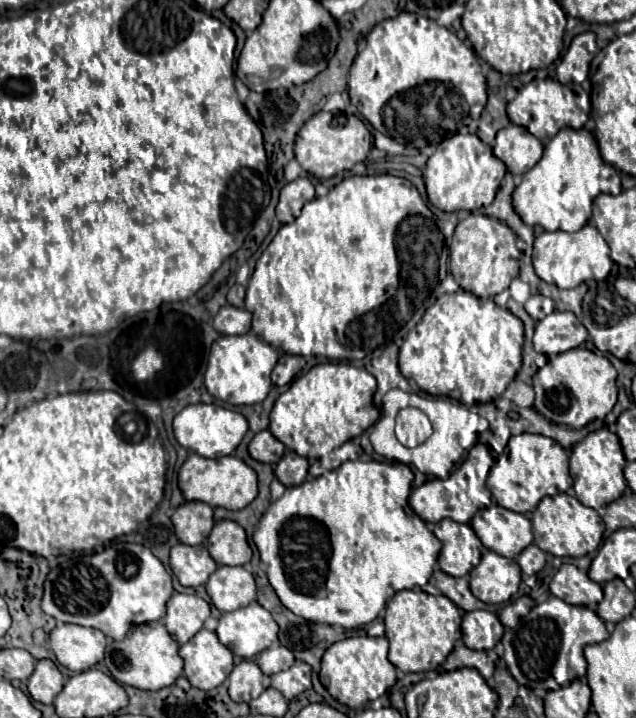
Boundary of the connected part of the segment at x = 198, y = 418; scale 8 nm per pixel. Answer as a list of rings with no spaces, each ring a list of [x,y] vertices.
[[[190,404],[174,418],[174,436],[182,448],[188,452],[196,452],[206,458],[228,456],[236,450],[248,430],[248,422],[242,414],[232,412],[228,408],[216,404]]]

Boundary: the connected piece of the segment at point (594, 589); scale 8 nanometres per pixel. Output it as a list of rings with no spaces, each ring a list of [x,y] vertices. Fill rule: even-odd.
[[[562,564],[550,582],[550,592],[568,604],[586,606],[596,610],[602,600],[602,586],[588,578],[586,572],[578,570],[574,564]]]

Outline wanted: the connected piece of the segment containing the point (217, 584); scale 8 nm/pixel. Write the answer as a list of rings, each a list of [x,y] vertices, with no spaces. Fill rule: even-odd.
[[[218,566],[206,582],[206,592],[218,610],[232,612],[256,600],[256,582],[242,566]]]

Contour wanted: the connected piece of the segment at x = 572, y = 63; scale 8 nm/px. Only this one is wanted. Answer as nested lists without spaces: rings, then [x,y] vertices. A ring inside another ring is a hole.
[[[584,32],[584,34],[578,34],[568,52],[562,56],[558,68],[556,68],[556,74],[558,74],[558,80],[562,84],[570,84],[570,82],[576,82],[576,84],[582,84],[586,78],[588,78],[588,72],[590,72],[590,62],[596,54],[596,34],[594,32]]]

